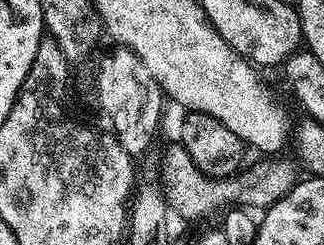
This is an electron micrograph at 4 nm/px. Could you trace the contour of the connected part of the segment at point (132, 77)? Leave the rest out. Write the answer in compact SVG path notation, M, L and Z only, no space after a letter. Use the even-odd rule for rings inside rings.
M117 46L100 60L97 68L97 96L122 148L133 158L139 158L153 140L165 96L134 50Z

